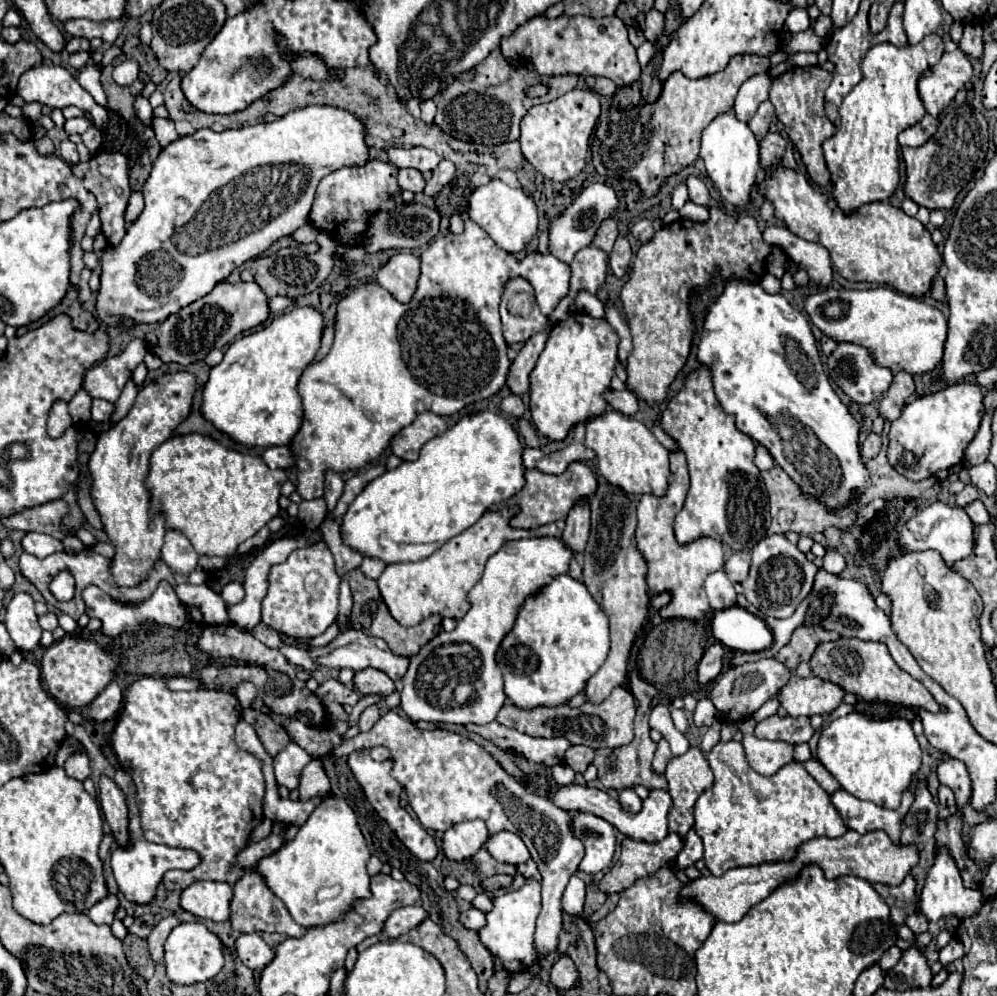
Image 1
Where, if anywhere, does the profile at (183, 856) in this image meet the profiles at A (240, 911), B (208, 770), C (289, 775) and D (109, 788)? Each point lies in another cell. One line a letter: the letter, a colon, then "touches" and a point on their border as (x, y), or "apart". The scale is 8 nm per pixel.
A: apart
B: touches (153, 841)
C: apart
D: touches (127, 810)

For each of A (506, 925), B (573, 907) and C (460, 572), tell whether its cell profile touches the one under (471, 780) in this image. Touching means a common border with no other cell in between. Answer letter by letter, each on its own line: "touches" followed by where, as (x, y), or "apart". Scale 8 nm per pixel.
A: touches (539, 912)
B: touches (563, 893)
C: apart

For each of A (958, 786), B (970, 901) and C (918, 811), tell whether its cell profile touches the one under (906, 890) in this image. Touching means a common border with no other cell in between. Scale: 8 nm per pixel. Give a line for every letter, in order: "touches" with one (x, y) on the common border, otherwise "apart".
A: apart
B: touches (919, 901)
C: touches (916, 883)

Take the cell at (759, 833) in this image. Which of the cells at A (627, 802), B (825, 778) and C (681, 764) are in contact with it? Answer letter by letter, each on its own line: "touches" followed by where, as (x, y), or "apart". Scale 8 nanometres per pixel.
A: apart
B: touches (815, 780)
C: touches (704, 789)

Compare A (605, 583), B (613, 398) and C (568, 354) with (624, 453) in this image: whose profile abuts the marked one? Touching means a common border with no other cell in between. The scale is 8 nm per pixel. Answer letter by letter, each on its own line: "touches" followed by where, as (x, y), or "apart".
A: touches (619, 487)
B: touches (621, 412)
C: touches (596, 415)

